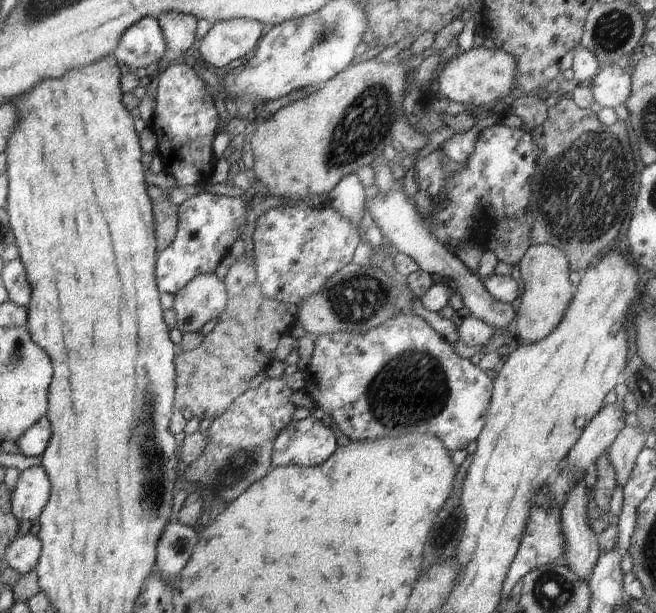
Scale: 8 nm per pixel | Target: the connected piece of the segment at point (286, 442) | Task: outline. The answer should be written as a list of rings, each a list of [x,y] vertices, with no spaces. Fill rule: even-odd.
[[[307,416],[297,421],[292,418],[273,442],[272,468],[318,466],[335,454],[339,448],[336,439],[334,431],[320,419]]]

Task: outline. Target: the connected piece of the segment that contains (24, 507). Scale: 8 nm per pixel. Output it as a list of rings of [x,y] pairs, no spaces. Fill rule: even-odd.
[[[41,466],[20,467],[20,474],[12,491],[10,508],[19,522],[38,518],[48,502],[51,484]]]

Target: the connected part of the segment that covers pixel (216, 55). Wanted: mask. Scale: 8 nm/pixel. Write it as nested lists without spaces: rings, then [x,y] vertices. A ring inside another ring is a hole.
[[[239,18],[214,22],[202,40],[196,42],[198,58],[206,66],[224,68],[236,58],[246,59],[262,36],[261,22]]]

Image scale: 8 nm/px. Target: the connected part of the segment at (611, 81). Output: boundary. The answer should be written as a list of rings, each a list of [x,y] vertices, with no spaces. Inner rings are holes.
[[[603,65],[592,80],[591,91],[600,106],[614,109],[631,95],[631,76],[618,65]]]

